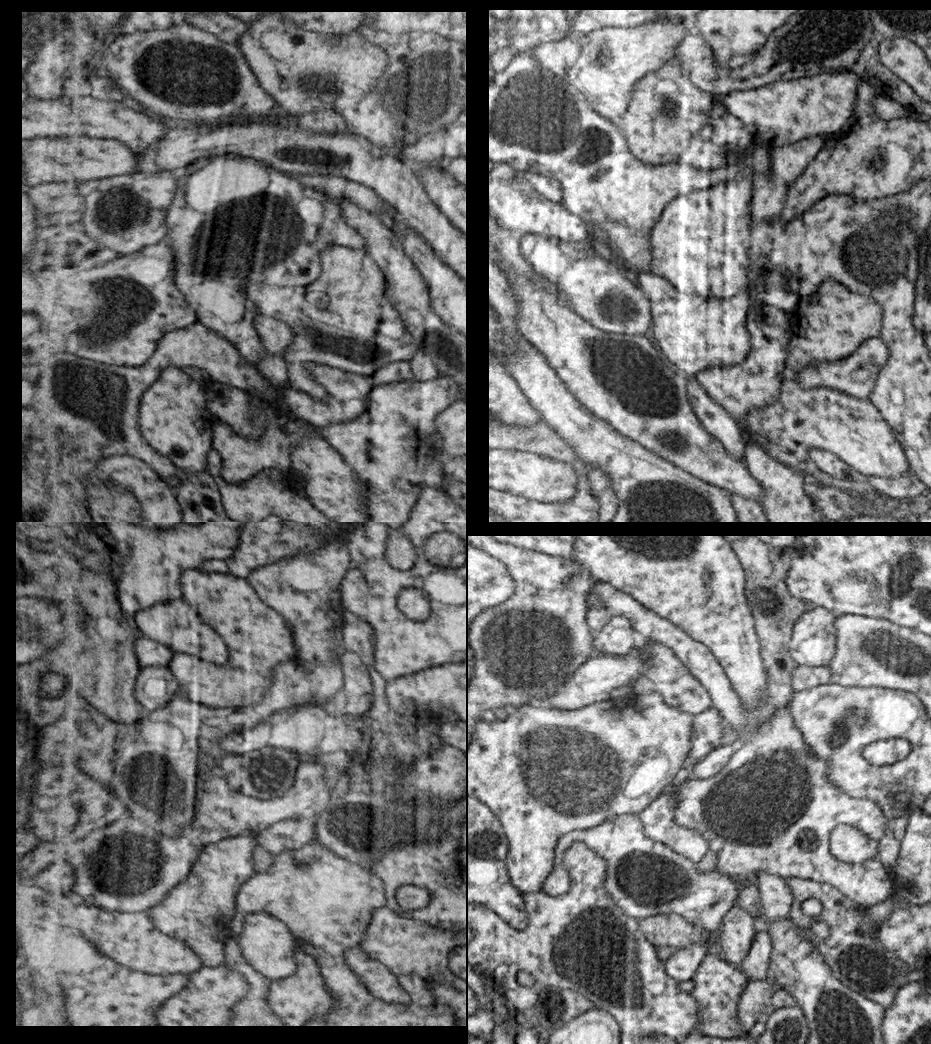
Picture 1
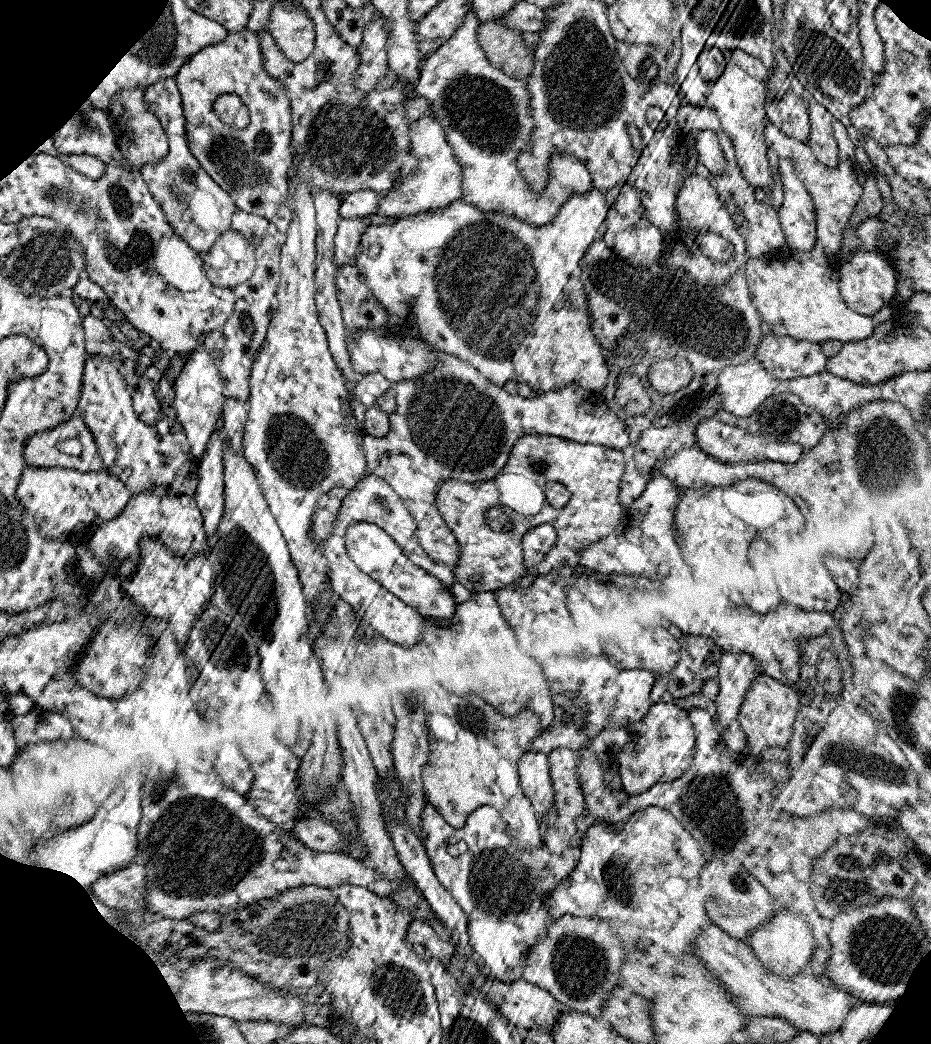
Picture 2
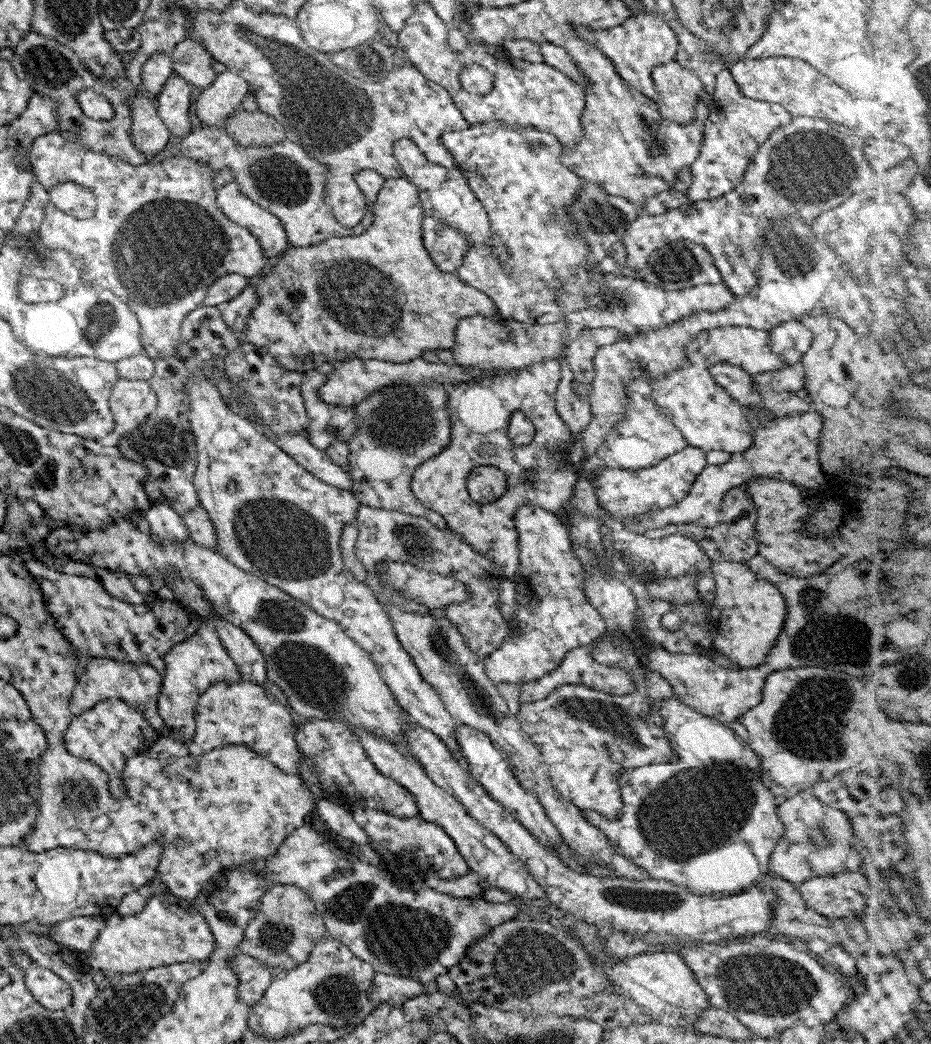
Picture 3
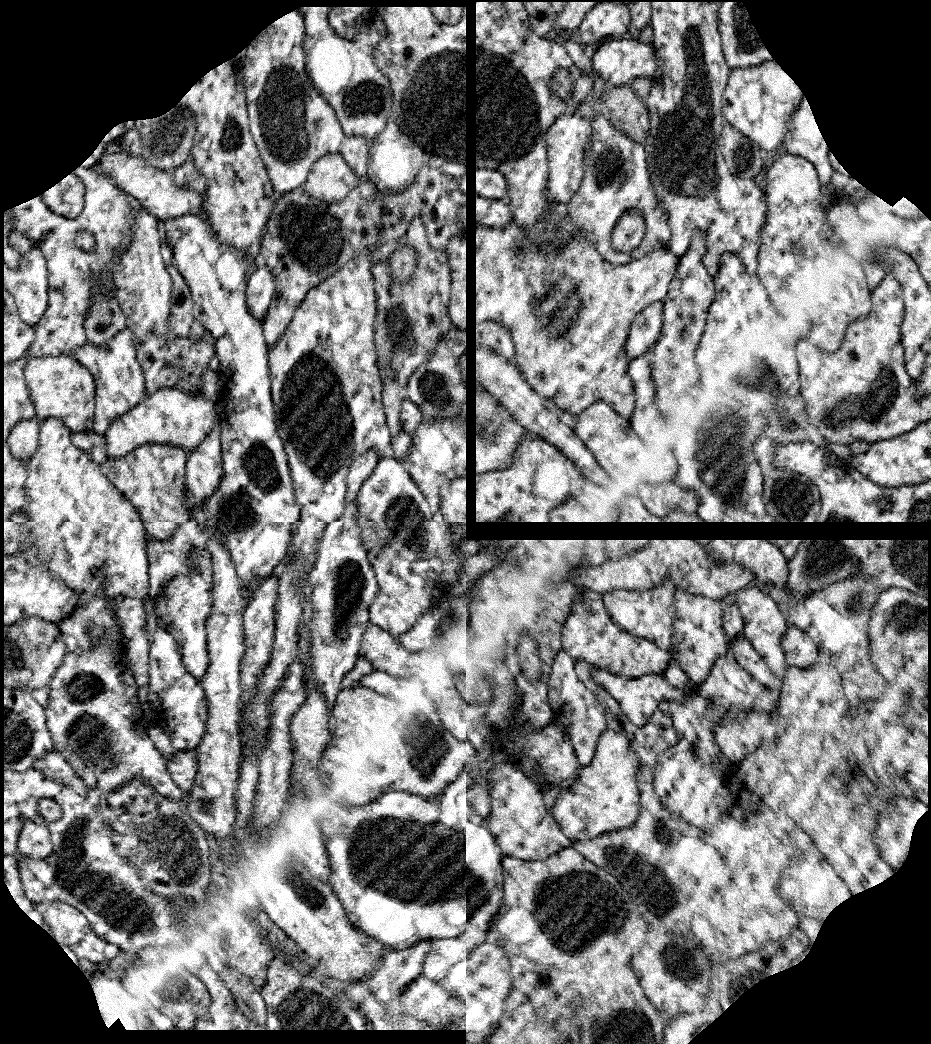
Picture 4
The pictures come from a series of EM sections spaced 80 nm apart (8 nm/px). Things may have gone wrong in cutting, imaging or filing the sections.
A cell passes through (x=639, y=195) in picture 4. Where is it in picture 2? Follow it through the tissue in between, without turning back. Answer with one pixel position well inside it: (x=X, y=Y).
(x=485, y=111)

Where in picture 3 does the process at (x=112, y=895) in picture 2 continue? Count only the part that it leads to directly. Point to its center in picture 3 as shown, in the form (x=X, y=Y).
(x=391, y=989)

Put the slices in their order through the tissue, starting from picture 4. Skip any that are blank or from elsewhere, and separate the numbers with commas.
4, 3, 1, 2

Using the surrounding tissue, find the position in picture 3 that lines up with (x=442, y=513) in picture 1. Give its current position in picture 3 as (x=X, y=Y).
(x=497, y=550)

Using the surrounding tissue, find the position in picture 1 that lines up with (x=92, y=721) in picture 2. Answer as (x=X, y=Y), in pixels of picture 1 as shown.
(x=678, y=176)

